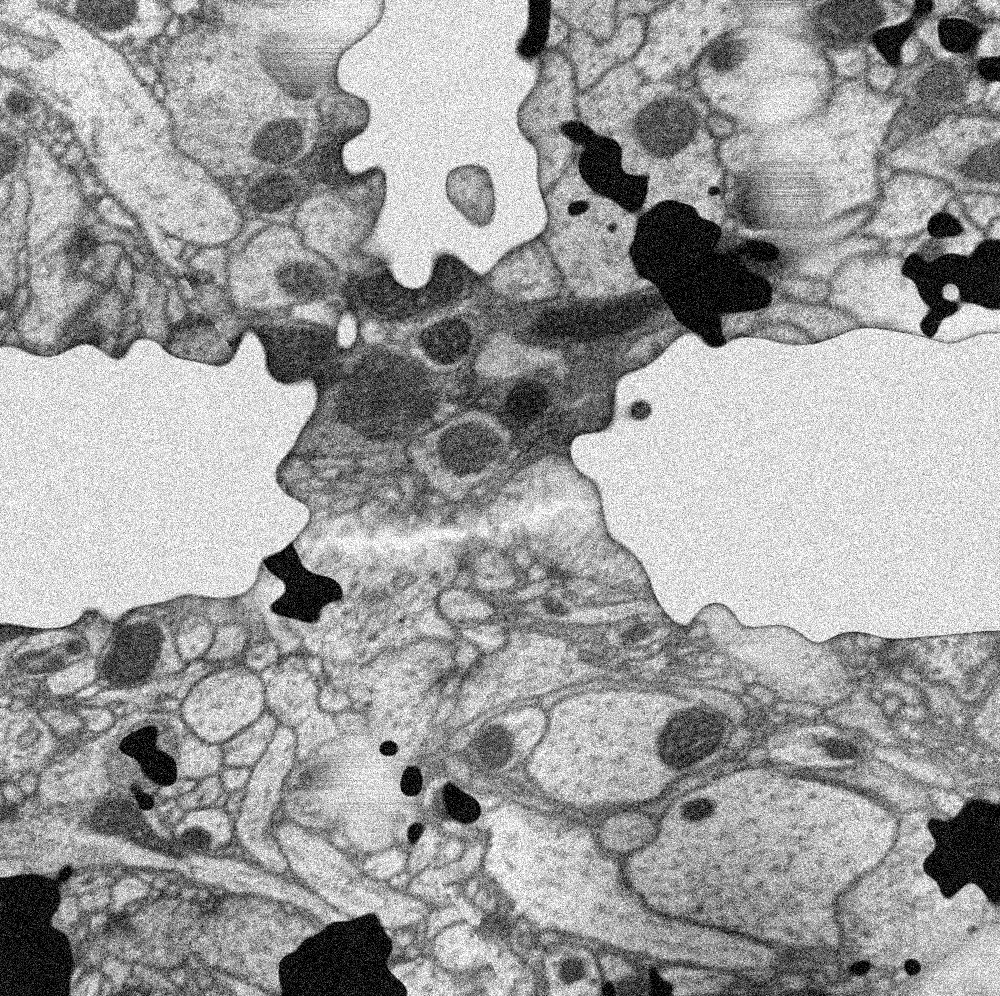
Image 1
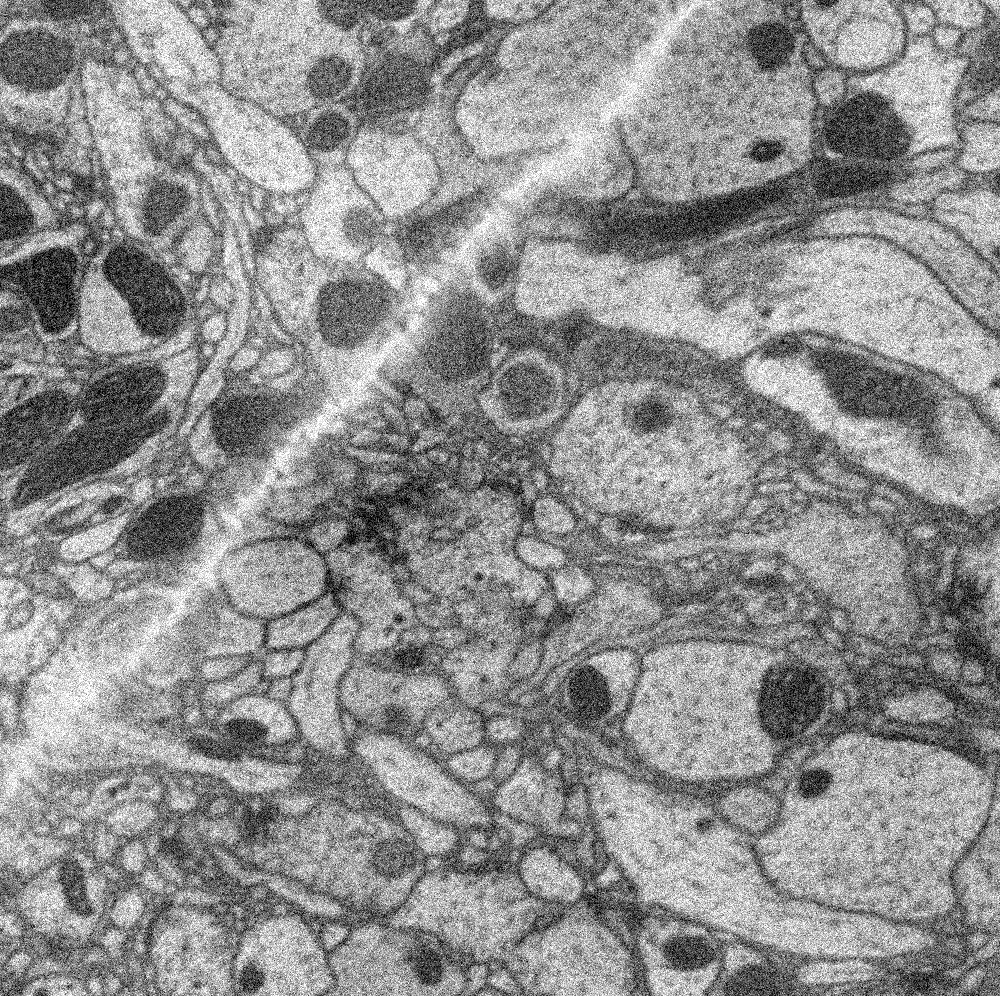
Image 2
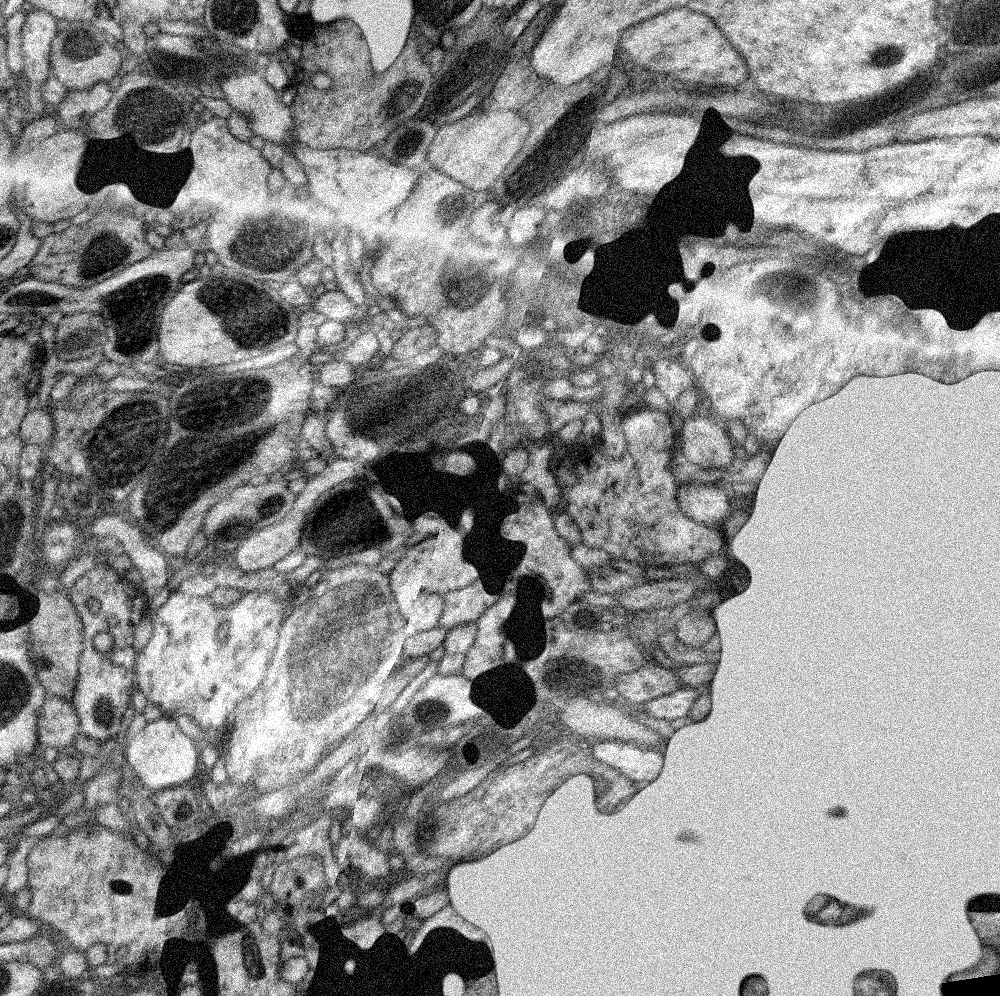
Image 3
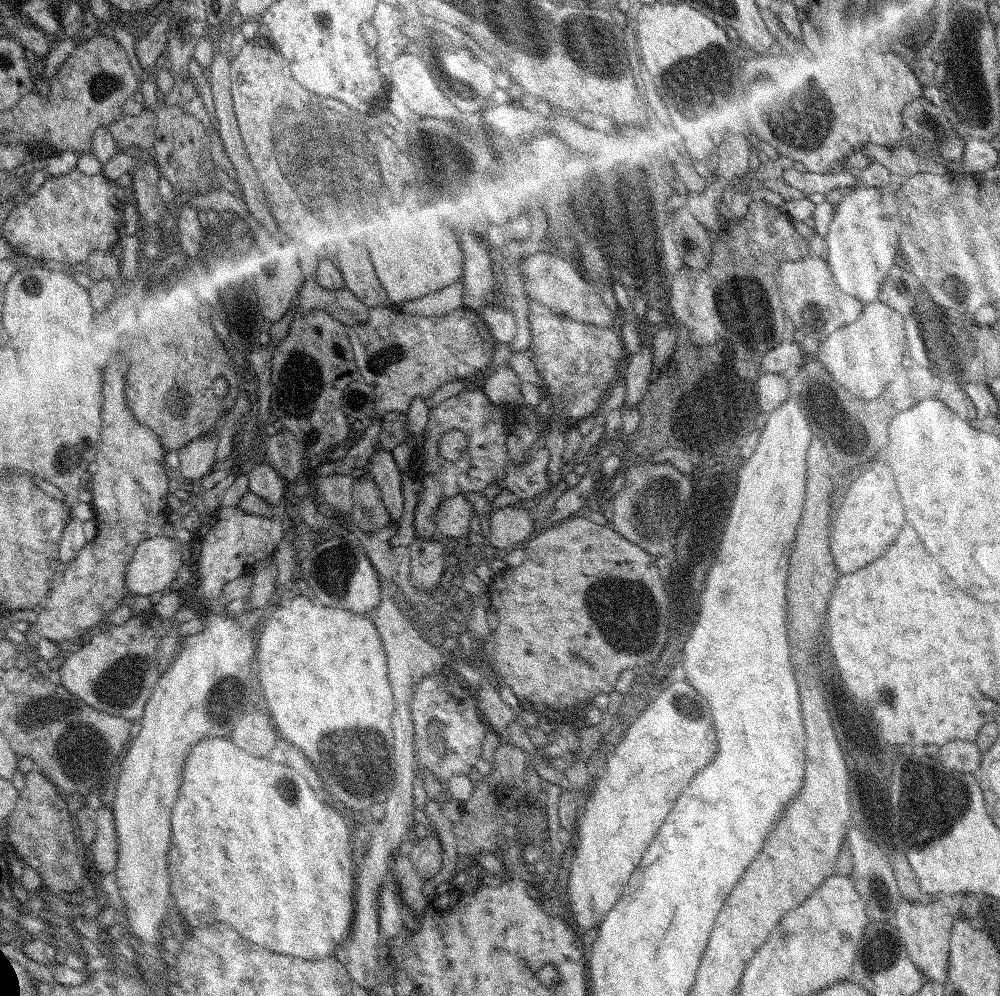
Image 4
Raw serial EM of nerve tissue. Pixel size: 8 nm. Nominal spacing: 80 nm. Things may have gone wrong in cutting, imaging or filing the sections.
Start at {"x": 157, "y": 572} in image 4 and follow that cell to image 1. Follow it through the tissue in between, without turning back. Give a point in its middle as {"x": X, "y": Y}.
{"x": 460, "y": 947}

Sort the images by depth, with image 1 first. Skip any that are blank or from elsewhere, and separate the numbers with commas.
1, 2, 3, 4

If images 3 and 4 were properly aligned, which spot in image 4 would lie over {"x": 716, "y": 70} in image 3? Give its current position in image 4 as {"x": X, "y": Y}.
{"x": 843, "y": 544}

